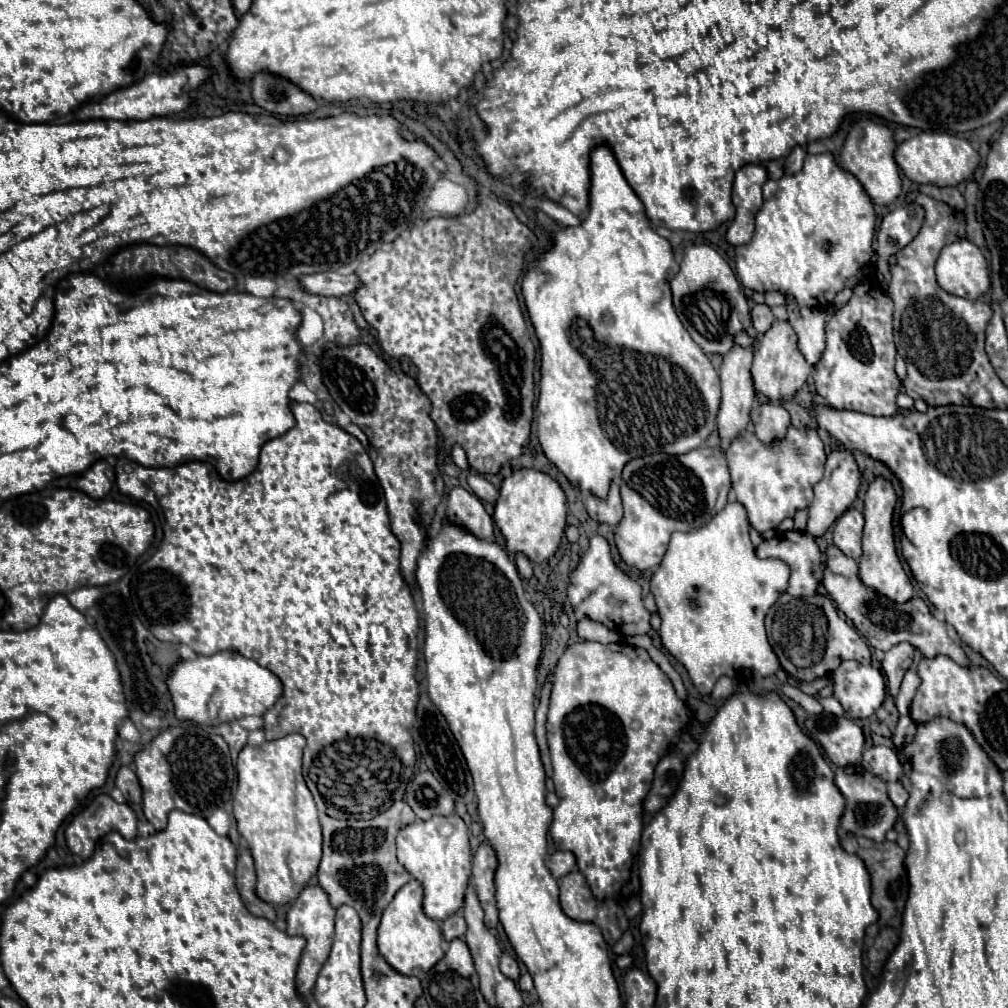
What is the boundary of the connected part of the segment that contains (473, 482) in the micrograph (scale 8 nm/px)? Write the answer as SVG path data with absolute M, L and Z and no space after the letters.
M467 475L467 481L469 481L469 487L473 489L473 493L477 497L481 497L483 501L489 501L489 503L495 503L497 499L497 489L485 481L481 475Z

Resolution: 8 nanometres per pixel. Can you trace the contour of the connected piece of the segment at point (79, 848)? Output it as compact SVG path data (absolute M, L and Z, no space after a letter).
M99 795L91 805L87 805L65 829L67 845L81 859L91 857L95 841L109 831L121 833L125 839L137 835L137 817L127 803L117 803L109 795Z

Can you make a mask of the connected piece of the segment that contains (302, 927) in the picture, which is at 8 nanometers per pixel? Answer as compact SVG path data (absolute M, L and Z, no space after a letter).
M317 885L305 887L301 891L301 895L297 897L297 901L291 905L289 913L287 913L287 933L305 937L305 941L307 941L307 945L303 949L299 969L297 969L297 991L299 991L299 995L303 999L315 987L317 975L321 971L321 965L325 963L325 959L329 955L331 941L333 941L333 917L335 917L335 909L329 905L329 899L327 899L325 891L321 887L317 887Z

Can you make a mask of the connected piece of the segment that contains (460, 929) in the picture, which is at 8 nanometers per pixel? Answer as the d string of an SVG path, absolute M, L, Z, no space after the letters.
M455 913L451 917L447 917L443 923L441 923L441 931L443 931L443 937L447 941L451 939L457 939L457 937L463 937L465 931L467 931L467 925L465 925L465 919L461 913Z

